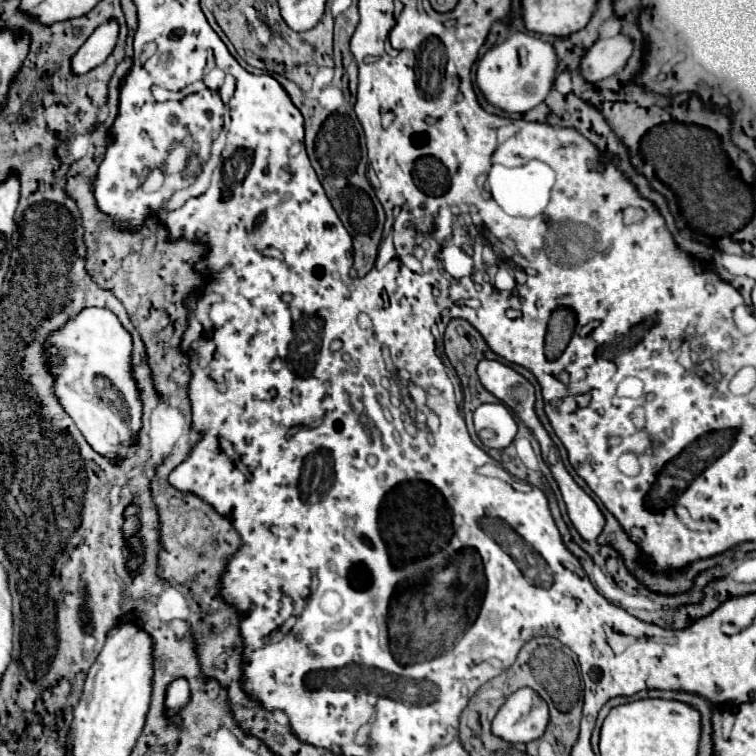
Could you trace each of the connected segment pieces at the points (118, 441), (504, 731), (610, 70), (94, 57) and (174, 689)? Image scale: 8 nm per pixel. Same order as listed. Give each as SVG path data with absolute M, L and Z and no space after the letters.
M91 307L83 309L71 323L51 335L49 347L49 357L57 363L51 373L55 375L55 395L59 395L59 403L63 403L63 409L71 415L91 449L113 465L119 465L123 457L121 451L137 443L143 427L143 401L133 379L133 341L129 331L111 311Z
M523 687L507 697L493 719L493 733L511 743L539 739L549 725L549 705L531 689Z
M619 33L609 39L599 39L581 59L581 73L587 81L597 83L621 71L633 53L631 37Z
M109 19L103 25L99 25L93 35L81 45L81 49L75 53L75 57L71 59L71 69L77 75L83 75L87 71L91 71L93 67L101 65L109 53L115 49L119 37L119 23L117 19Z
M177 677L167 685L165 691L165 715L167 717L175 717L179 715L179 711L183 707L187 707L191 699L191 691L189 691L189 683L185 677Z

